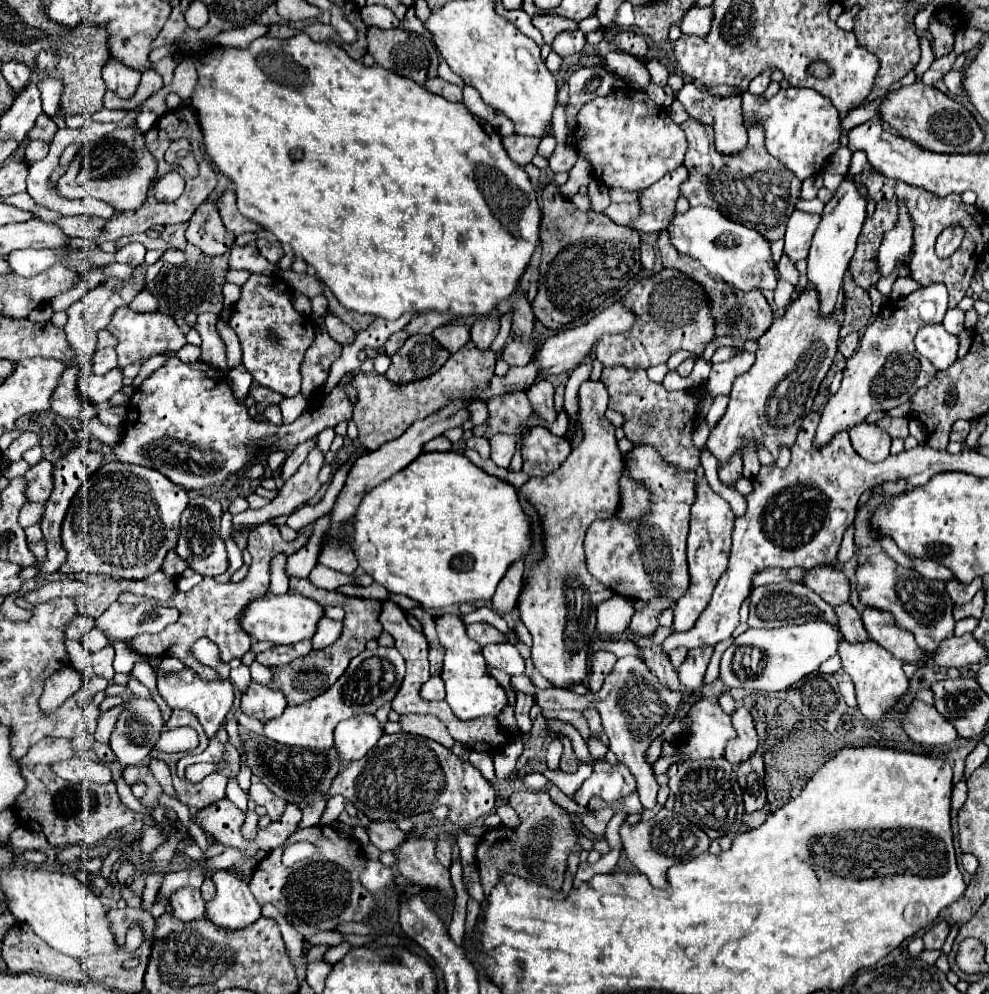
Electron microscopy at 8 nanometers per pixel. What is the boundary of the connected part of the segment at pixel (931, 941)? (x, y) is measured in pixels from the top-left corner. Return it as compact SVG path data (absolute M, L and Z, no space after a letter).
M939 921L935 923L925 935L923 935L923 941L925 941L925 949L941 949L947 935L949 935L949 923L947 921Z

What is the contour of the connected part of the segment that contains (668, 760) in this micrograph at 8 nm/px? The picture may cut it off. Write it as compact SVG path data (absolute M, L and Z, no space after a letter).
M675 754L672 756L662 756L654 764L652 764L655 775L664 774L667 772L670 765L674 763L681 763L682 759L679 755Z

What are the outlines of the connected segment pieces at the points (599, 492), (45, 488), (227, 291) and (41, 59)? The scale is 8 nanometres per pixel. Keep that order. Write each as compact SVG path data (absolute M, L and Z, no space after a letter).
M585 381L579 387L577 393L579 399L579 427L583 431L583 439L579 445L571 445L571 455L561 463L557 471L551 475L539 479L531 477L519 493L527 497L527 501L537 509L539 519L541 519L541 529L543 529L543 557L531 567L527 575L527 583L523 585L523 591L519 593L519 613L521 621L533 635L533 651L531 659L535 669L549 679L555 687L569 687L571 683L583 683L583 679L589 675L587 671L587 659L589 659L589 639L595 637L595 611L597 605L607 601L613 591L599 583L589 571L585 563L585 553L583 553L583 539L589 529L589 525L595 519L605 519L615 513L615 507L619 507L619 475L623 473L623 455L617 447L615 439L615 427L611 421L605 417L607 411L607 389L601 381Z
M41 459L37 465L33 465L27 473L25 473L25 479L27 479L27 497L29 501L41 501L45 503L51 495L51 489L53 489L53 465L47 461L47 459Z
M225 283L225 285L223 285L223 297L225 297L225 309L231 311L233 305L235 305L235 303L239 301L239 297L241 297L241 287L237 287L237 285L233 285L233 283Z
M41 51L41 53L37 55L37 65L39 65L41 71L45 71L45 69L53 69L55 63L57 63L57 57L55 57L53 51Z

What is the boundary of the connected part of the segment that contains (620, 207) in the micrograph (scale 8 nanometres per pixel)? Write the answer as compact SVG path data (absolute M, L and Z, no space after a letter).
M611 203L603 213L607 213L613 223L627 225L639 215L639 205L637 203Z

